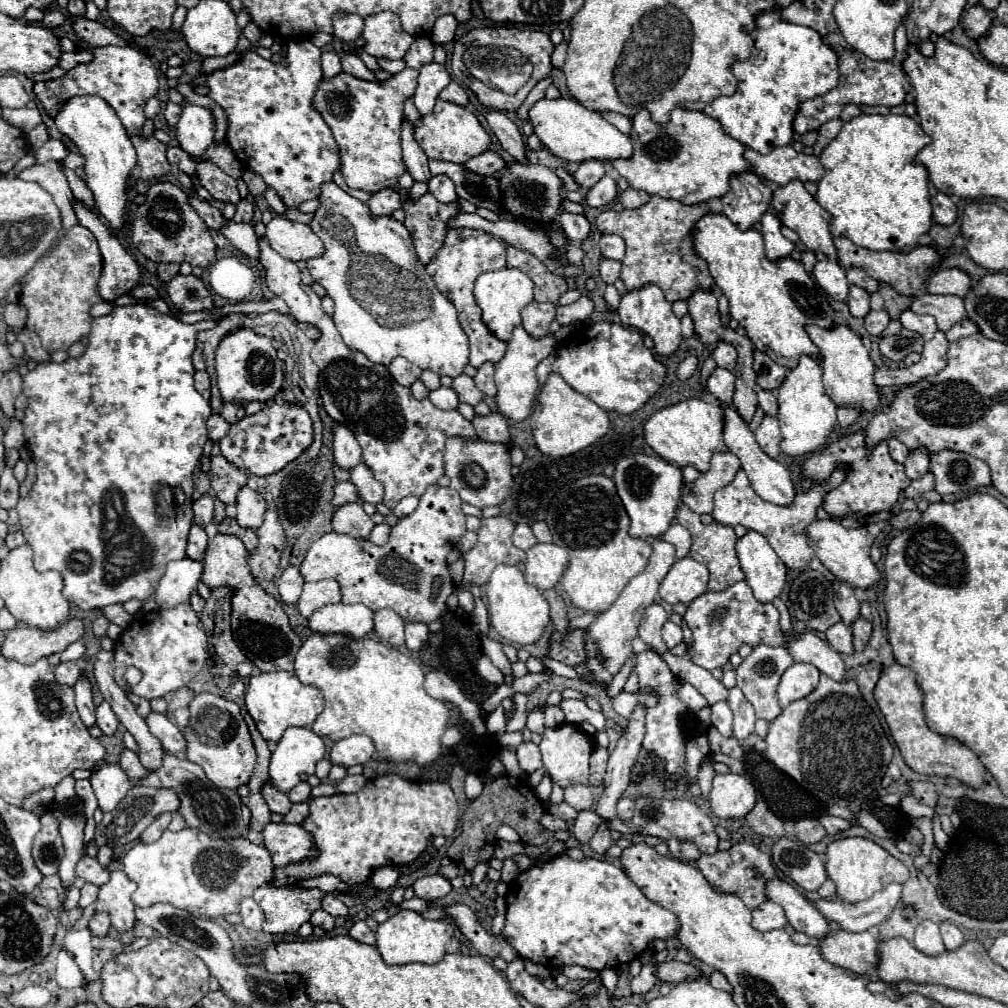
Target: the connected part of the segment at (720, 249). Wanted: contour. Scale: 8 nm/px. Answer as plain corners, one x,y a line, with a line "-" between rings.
707,213
693,227
693,249
707,261
715,285
729,299
729,315
747,329
753,345
775,363
795,367
799,357
815,355
817,347
809,339
805,325
833,325
833,309
825,293
807,275
801,261
783,257
769,261
763,251
763,237
757,229
739,231
723,213

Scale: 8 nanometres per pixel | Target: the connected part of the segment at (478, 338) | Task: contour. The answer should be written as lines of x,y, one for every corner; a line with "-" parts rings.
451,229
447,233
447,241
443,243
443,249
439,249
439,253
435,255
435,261
431,261
431,265
425,267
427,275
433,277
437,289
447,299
451,299
453,305
457,307
459,323
469,337
471,365
477,369
485,361
497,363
507,351
507,343
497,339
483,323
481,309
479,309
475,295
473,295
473,285
475,285
475,279
479,277
479,273
483,273
487,269
503,269
505,267
505,249
507,249
507,245
503,241
497,241
497,237
491,237
489,233
483,233
477,229

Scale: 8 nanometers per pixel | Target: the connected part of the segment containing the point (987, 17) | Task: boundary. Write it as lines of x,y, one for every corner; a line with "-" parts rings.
973,5
969,7
965,13
963,13
963,19
961,19
961,25
965,29
965,33
973,39
979,39
987,33
987,29
991,27
991,13
983,7
983,5

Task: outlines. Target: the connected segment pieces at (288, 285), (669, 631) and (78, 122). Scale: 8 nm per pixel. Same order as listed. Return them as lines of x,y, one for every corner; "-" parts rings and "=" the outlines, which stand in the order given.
265,237
259,239
259,263
265,269
267,287
287,303
291,315
297,321
313,323
321,329
321,337
311,349
311,359
321,369
319,393
323,407
337,423
353,429
363,449
365,465
385,487
383,503
393,509
407,495
421,497
423,491
443,475
445,439
453,435
475,437
471,421
467,421
457,409
443,411
429,399
417,401
407,387
399,385
387,373
387,367
369,361
359,351
351,351
335,329
333,319
323,311
321,299
311,287
301,283
297,265
275,253
=
667,621
667,623
663,625
663,641
665,641
665,645
667,645
669,649
673,649
673,647
679,645
679,643
683,643
681,627
675,625
675,623
671,623
671,621
=
83,95
67,99
53,119
59,131
73,139
73,143
81,149
81,155
85,157
85,183
93,191
99,215
103,215
113,229
119,229
127,203
125,181
137,165
137,155
115,109
111,109
111,105
107,105
107,101
103,101
101,97

